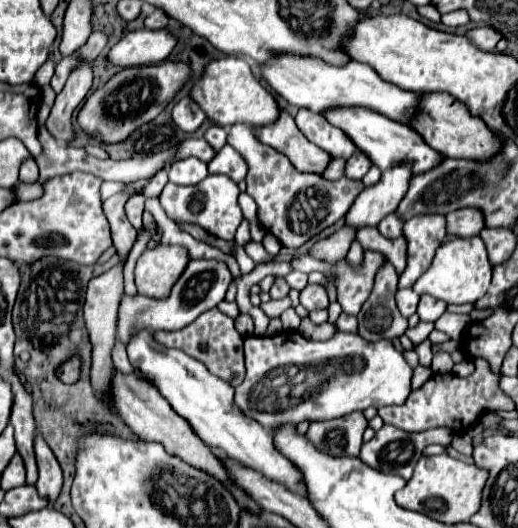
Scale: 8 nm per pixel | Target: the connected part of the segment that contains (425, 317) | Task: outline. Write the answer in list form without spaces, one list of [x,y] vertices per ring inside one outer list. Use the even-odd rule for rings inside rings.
[[[421,296],[419,306],[417,306],[417,314],[421,322],[435,322],[445,310],[447,310],[447,304],[441,304],[439,300],[431,296]]]

